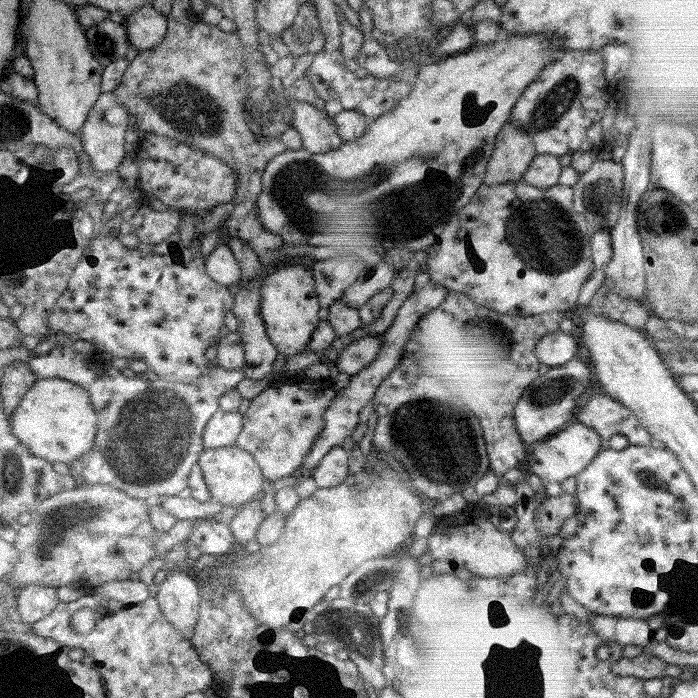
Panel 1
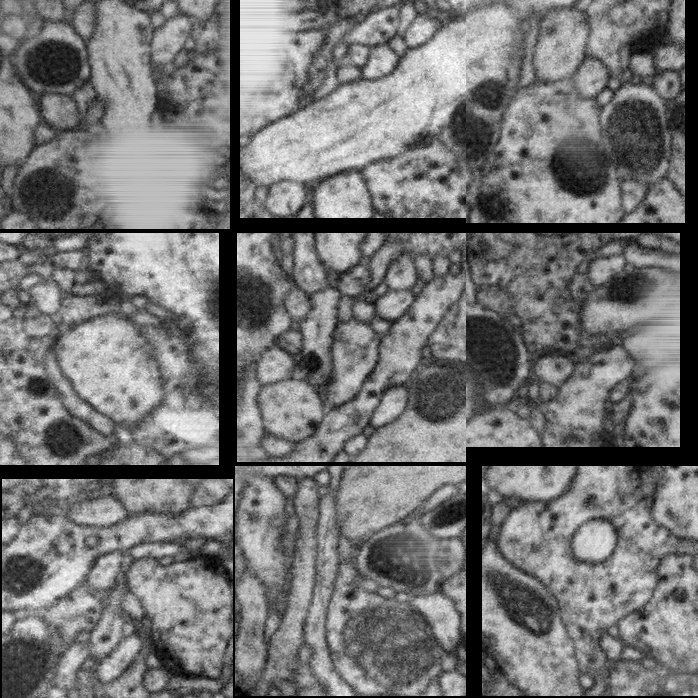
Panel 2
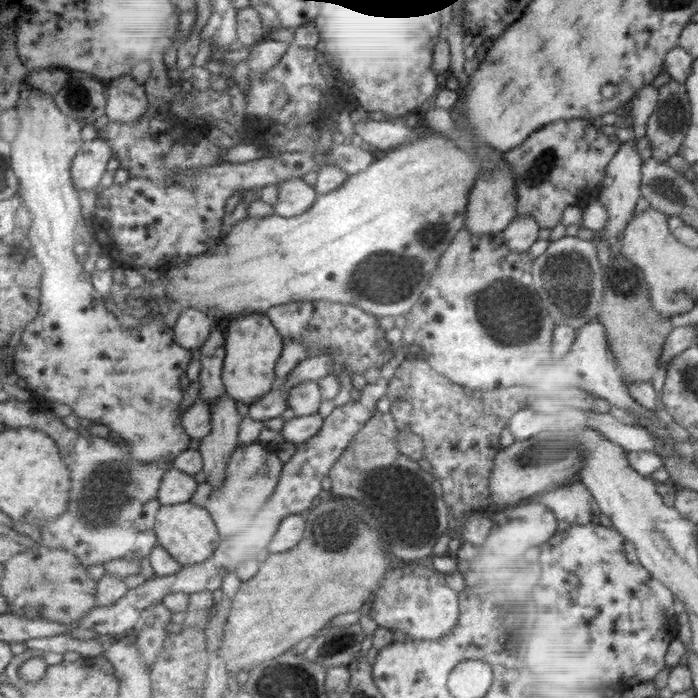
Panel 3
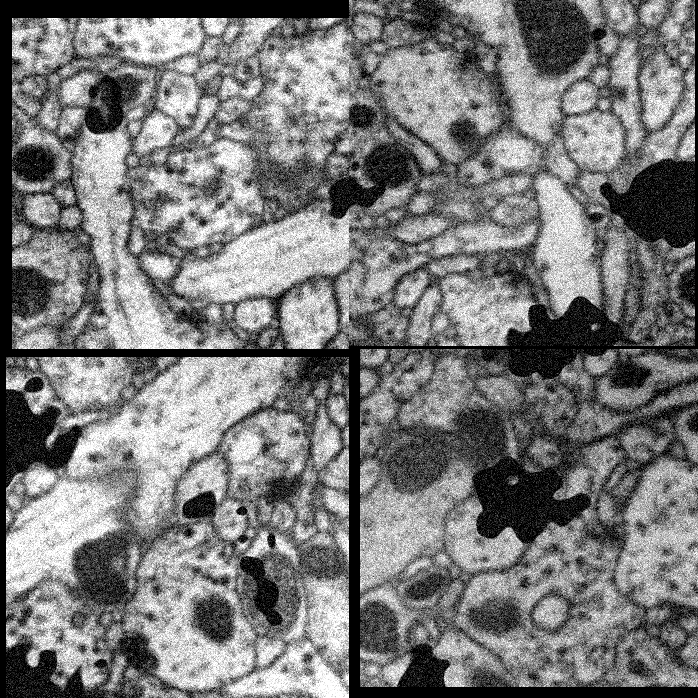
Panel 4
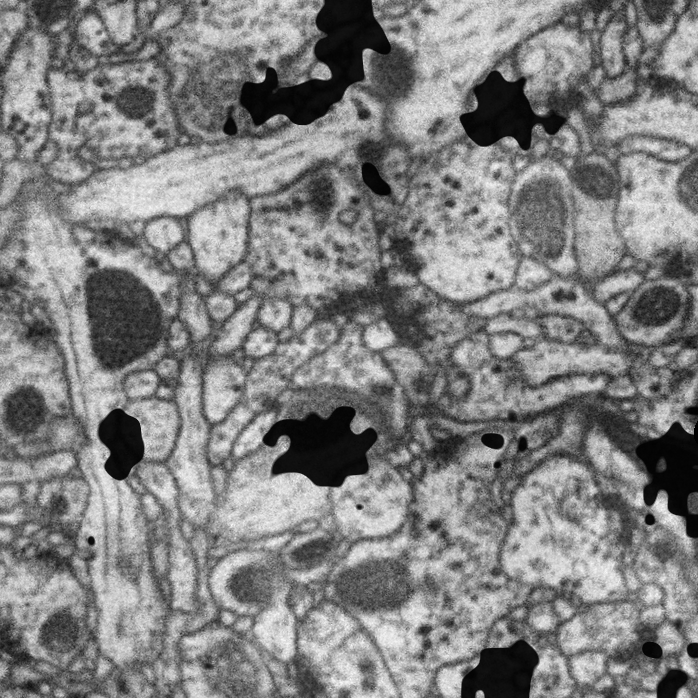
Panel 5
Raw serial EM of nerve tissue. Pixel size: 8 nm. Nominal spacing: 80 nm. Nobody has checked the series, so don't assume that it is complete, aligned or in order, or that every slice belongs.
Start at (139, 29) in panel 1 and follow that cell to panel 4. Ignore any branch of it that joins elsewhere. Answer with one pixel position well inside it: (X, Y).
(179, 95)

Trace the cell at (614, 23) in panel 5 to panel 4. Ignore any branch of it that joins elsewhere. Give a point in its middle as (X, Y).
(326, 437)

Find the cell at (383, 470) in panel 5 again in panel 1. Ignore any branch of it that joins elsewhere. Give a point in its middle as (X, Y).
(471, 539)

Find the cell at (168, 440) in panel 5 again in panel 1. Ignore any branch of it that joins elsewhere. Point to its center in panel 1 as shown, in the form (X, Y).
(235, 477)

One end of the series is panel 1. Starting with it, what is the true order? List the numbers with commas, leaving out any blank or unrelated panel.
1, 3, 2, 4, 5

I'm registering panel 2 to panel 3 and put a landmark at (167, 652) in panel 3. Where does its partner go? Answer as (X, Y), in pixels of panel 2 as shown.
(277, 532)

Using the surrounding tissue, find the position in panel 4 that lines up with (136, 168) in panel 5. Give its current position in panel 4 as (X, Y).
(217, 254)

